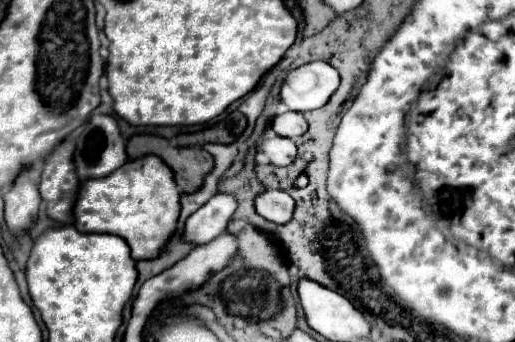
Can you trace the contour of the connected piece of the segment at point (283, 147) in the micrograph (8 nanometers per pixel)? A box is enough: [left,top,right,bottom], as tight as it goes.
[261,136,297,166]

